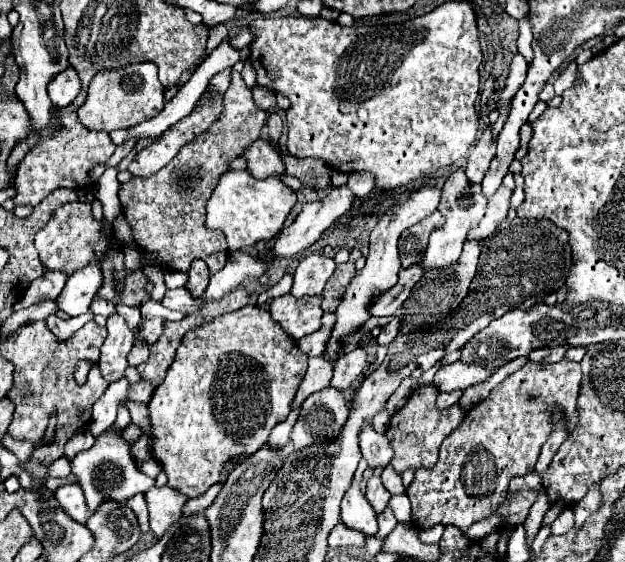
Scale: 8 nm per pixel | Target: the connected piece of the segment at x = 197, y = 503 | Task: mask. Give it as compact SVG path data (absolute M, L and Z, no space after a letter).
M222 481L220 485L212 485L212 489L208 489L204 495L194 497L194 499L188 499L188 503L186 503L186 507L184 507L184 513L198 513L198 511L202 513L202 511L214 501L214 497L220 493L222 485L224 485L224 481Z

